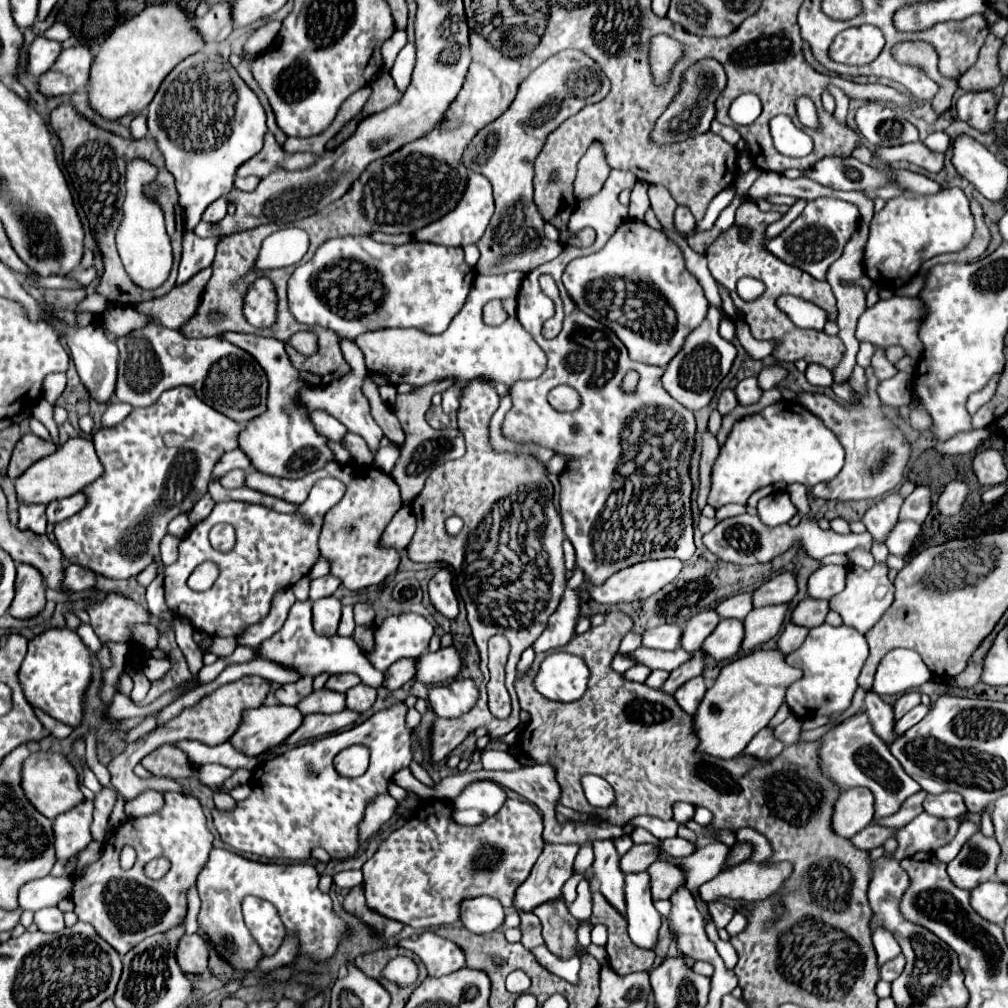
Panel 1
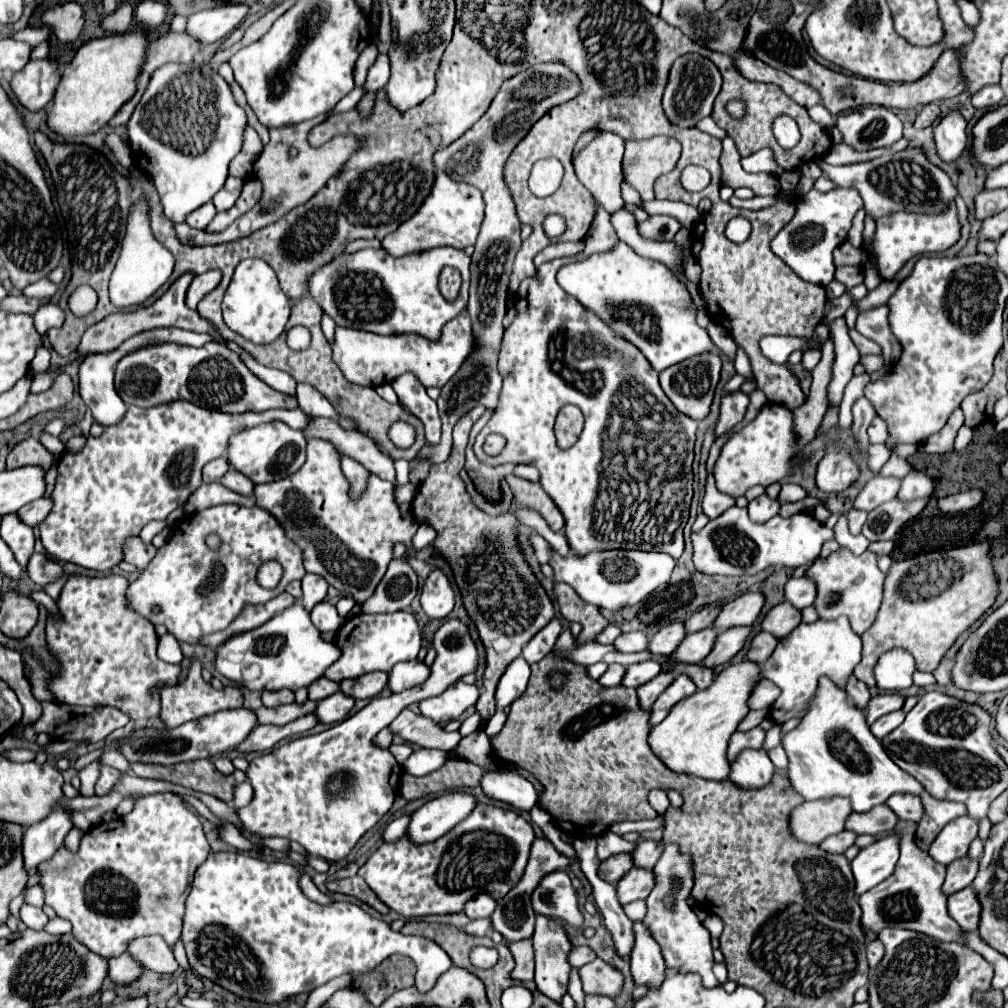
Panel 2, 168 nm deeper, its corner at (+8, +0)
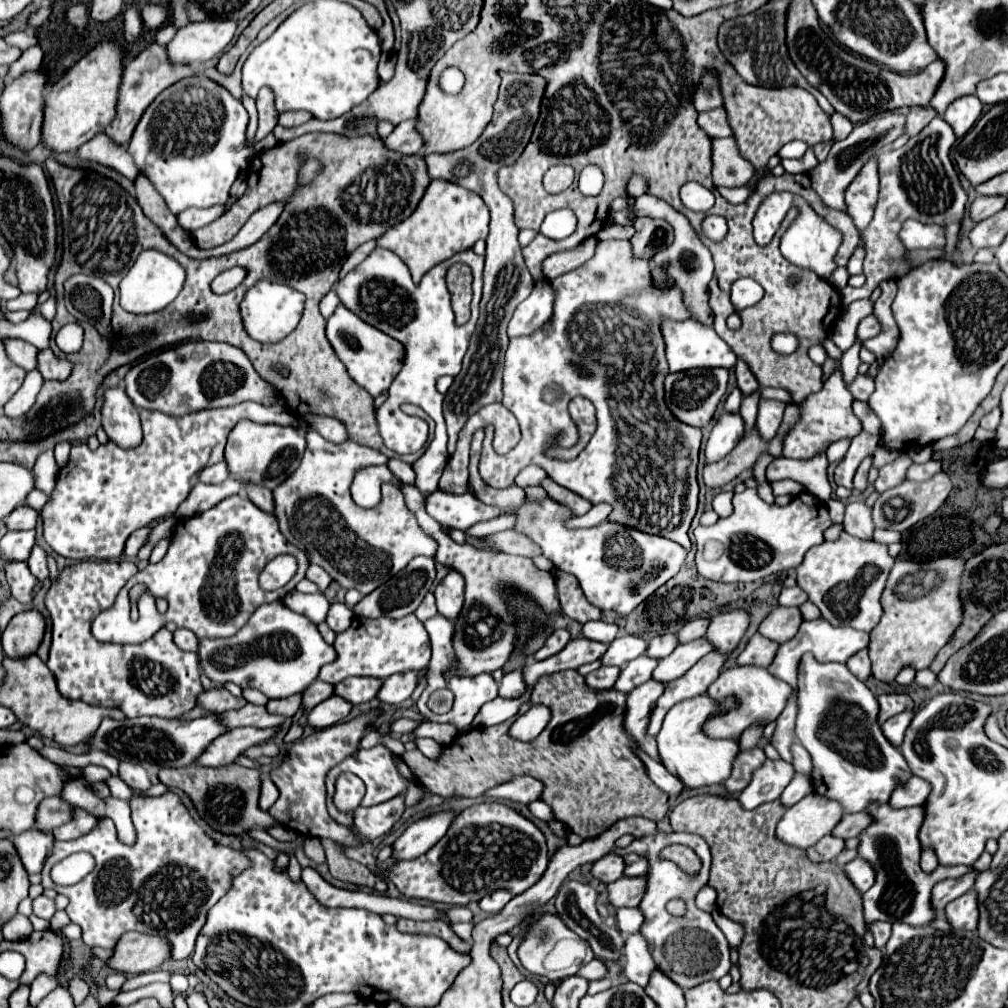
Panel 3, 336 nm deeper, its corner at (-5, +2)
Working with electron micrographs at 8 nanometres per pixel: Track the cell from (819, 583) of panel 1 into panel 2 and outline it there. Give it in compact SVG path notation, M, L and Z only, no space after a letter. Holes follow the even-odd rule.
M792 577L784 585L784 601L792 603L796 609L804 609L812 605L814 597L816 597L816 585L806 577L798 577L798 579Z

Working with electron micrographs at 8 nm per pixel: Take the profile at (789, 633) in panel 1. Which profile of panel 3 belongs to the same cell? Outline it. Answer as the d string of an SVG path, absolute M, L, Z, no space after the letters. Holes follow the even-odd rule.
M753 635L743 649L743 653L737 657L737 665L757 665L757 667L769 667L773 657L777 655L779 643L769 641L763 635Z

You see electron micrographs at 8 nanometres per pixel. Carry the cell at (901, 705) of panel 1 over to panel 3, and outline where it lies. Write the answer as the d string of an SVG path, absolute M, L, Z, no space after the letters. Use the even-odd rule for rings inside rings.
M879 695L879 725L909 709L913 709L913 699L909 695Z

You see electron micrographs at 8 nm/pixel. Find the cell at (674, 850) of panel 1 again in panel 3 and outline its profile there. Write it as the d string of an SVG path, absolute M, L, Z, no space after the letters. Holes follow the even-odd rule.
M629 853L625 855L625 875L627 877L641 877L647 875L649 871L649 861L645 857L639 857L637 853Z

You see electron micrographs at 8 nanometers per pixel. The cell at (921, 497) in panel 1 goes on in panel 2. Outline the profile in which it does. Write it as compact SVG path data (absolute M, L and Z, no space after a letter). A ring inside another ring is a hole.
M910 471L902 483L900 483L900 499L902 501L910 501L910 499L916 499L916 497L926 497L926 495L932 495L934 491L934 483L932 479L924 473L924 471Z

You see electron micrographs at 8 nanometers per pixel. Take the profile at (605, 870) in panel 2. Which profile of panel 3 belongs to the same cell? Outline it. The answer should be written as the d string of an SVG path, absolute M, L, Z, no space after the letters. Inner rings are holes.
M609 853L607 857L601 857L599 861L595 861L591 873L603 883L613 883L623 877L623 871L625 871L625 859L621 855Z

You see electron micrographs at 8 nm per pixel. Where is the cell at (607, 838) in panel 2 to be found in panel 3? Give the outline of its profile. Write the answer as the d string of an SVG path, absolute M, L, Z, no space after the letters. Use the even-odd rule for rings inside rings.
M655 833L649 837L641 837L635 839L629 847L617 847L615 849L617 855L627 855L627 853L639 853L643 857L649 859L651 869L647 873L649 877L649 885L647 885L647 893L641 901L641 909L645 913L645 923L641 925L641 933L649 943L649 951L657 963L657 967L661 967L661 971L665 975L669 975L679 987L689 989L695 987L703 981L715 979L719 981L723 975L729 973L731 961L729 961L729 943L725 939L725 935L721 933L721 929L713 923L711 915L707 911L701 911L695 905L695 895L707 885L709 881L709 867L711 867L711 853L709 853L709 845L705 843L705 839L701 839L699 835L693 833ZM673 843L681 843L691 847L703 861L701 873L695 877L685 875L673 861L663 859L661 857L661 849ZM673 897L681 897L687 903L687 913L683 917L671 917L665 909L665 903Z

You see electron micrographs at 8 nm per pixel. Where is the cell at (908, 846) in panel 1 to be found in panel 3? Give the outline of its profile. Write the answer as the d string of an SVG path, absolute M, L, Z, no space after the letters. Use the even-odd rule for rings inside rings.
M857 857L851 863L847 863L845 871L849 873L849 879L853 881L853 885L857 885L857 889L861 893L865 893L867 889L871 889L873 883L875 883L875 869L863 857Z

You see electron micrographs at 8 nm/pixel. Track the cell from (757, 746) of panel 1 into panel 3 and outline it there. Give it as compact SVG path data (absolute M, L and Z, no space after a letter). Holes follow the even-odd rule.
M767 759L759 769L753 771L749 785L739 795L743 809L755 809L761 803L777 799L793 775L795 769L787 761Z

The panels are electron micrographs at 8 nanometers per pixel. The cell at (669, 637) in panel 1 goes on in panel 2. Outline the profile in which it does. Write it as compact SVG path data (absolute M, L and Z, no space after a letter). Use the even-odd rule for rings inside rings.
M632 631L632 633L622 633L616 643L616 651L620 653L636 653L636 651L646 651L648 647L648 635L644 631Z

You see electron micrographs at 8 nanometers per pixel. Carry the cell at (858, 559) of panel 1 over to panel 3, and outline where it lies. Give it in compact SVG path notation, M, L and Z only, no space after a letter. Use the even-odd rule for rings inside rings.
M853 501L847 505L843 527L849 535L857 535L863 541L873 539L875 525L871 521L871 509L863 501Z

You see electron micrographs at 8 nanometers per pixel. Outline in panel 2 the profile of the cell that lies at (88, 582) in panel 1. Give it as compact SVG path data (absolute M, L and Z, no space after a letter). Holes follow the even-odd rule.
M32 553L32 557L28 559L28 567L26 567L26 575L32 583L36 585L46 585L50 581L56 581L62 575L62 567L52 561L48 555L38 555Z

